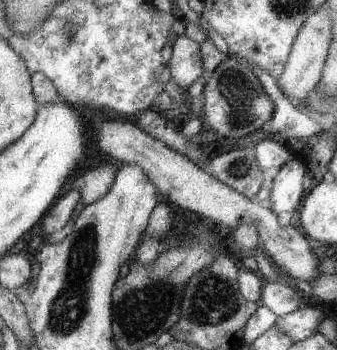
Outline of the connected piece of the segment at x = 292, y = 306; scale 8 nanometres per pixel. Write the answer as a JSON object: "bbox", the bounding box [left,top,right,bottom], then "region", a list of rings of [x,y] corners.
{"bbox":[260,279,302,317],"region":[[[274,279],[264,281],[264,287],[262,287],[260,295],[262,295],[260,305],[274,311],[278,317],[290,315],[290,313],[298,311],[300,305],[302,305],[302,297],[296,295],[292,291],[292,287],[284,285],[284,283],[276,283]]]}

